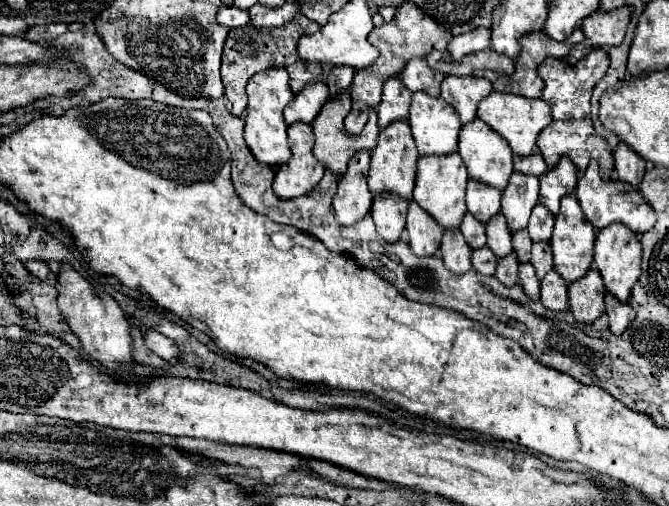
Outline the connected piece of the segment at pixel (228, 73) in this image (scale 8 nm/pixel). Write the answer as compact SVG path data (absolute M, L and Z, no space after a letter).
M296 16L298 22L286 22L282 26L276 26L276 28L256 28L254 24L246 24L246 26L240 26L240 28L232 28L228 32L228 38L224 42L224 52L222 52L222 82L224 82L224 96L230 100L232 104L232 112L236 116L242 116L244 108L246 108L246 84L248 80L260 72L260 70L266 70L266 68L286 68L288 74L290 74L290 88L294 94L298 94L308 82L312 80L324 80L324 72L322 72L322 66L318 62L308 62L304 58L300 58L296 46L298 46L298 40L304 36L304 34L312 34L316 32L320 26L308 18L300 18Z

